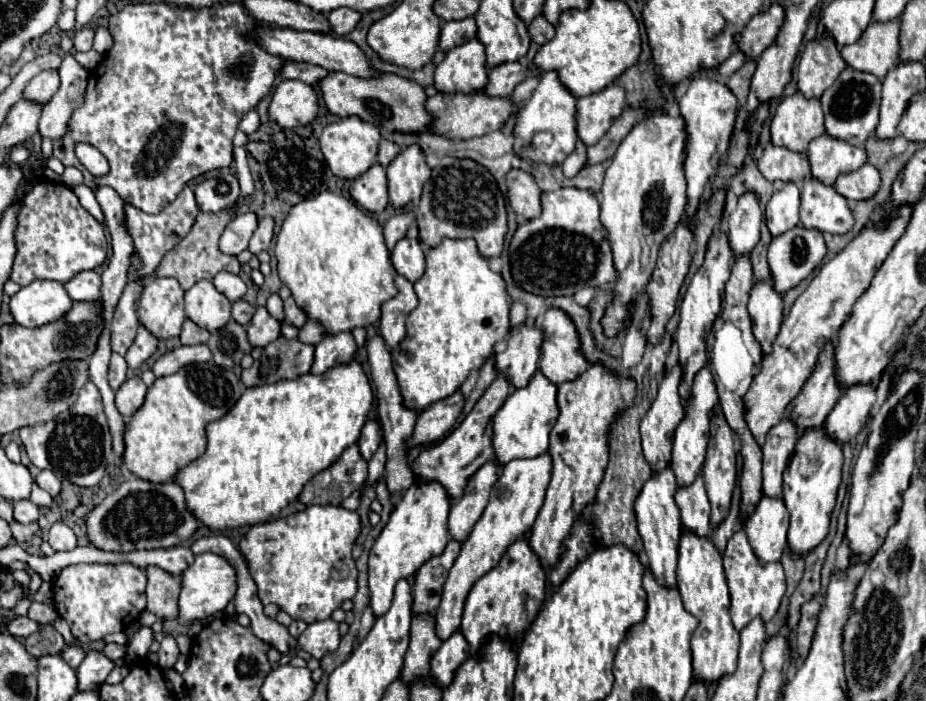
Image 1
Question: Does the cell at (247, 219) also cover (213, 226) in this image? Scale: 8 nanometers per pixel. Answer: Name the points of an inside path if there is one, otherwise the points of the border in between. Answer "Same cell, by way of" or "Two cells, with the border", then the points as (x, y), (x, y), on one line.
Two cells, with the border (235, 214), (232, 221), (225, 226), (219, 240), (219, 248), (226, 255), (237, 256)

